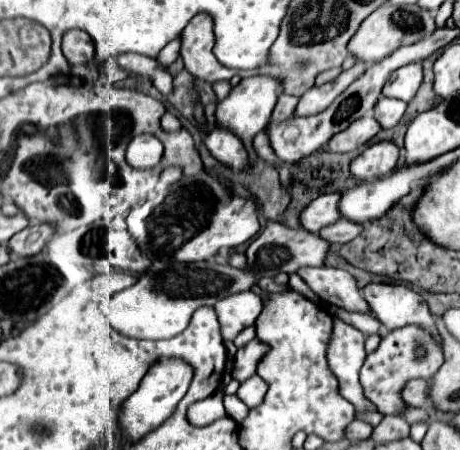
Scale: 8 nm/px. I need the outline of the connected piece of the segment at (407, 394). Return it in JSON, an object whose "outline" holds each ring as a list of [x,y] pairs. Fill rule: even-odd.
{"outline":[[[411,380],[403,386],[401,398],[407,408],[423,408],[425,406],[425,390],[429,388],[427,380]]]}

